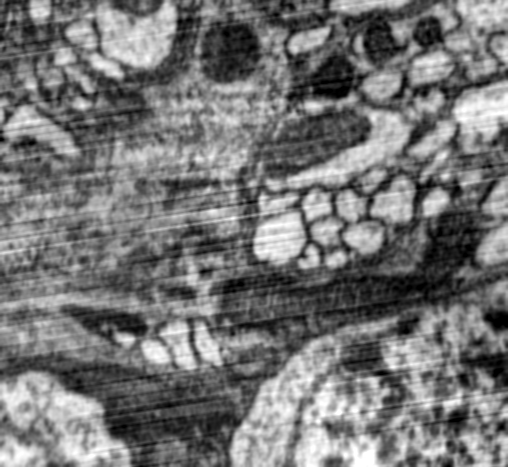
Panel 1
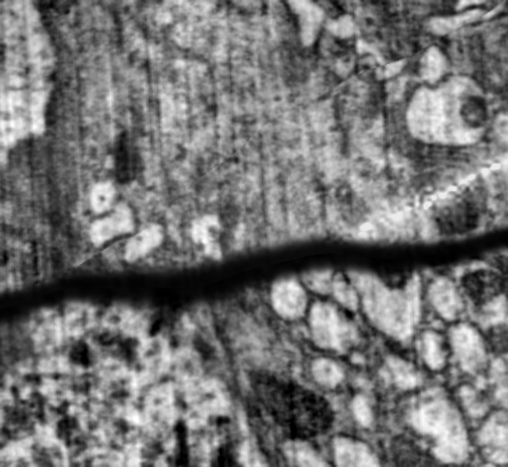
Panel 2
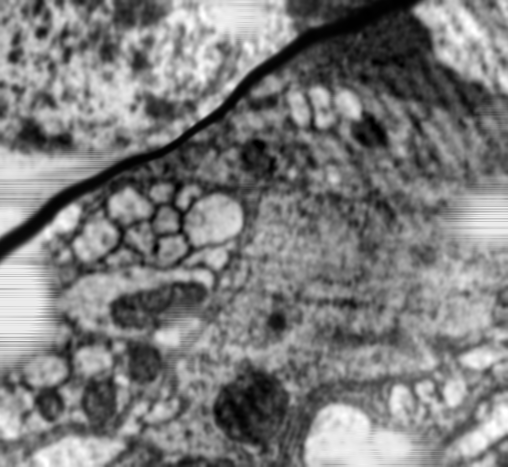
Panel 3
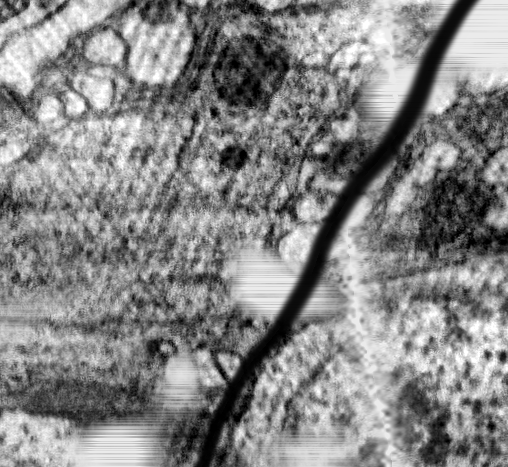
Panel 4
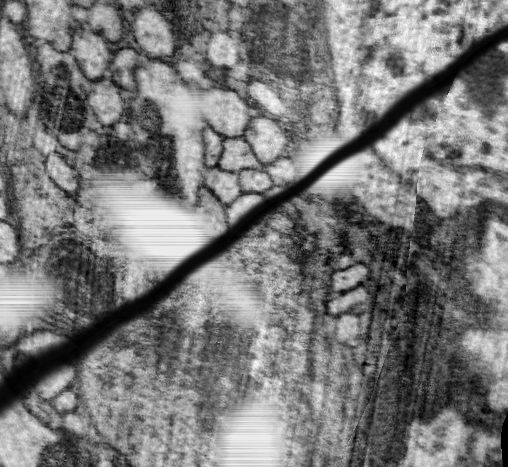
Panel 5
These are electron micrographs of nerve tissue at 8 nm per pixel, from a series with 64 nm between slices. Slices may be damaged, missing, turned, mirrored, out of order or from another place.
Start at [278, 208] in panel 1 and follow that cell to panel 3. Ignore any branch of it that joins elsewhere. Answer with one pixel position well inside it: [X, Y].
[215, 256]

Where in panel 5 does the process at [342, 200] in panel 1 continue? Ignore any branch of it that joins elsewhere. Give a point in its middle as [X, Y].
[238, 154]

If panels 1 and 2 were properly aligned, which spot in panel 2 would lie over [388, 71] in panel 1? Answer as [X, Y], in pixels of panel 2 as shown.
[454, 297]

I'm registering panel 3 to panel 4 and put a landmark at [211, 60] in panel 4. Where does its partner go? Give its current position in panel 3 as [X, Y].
[287, 422]

